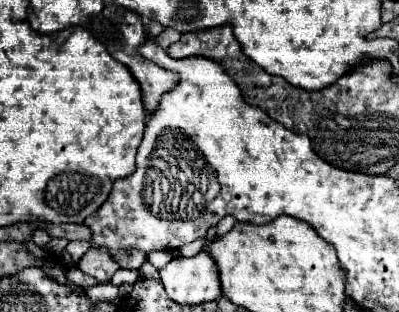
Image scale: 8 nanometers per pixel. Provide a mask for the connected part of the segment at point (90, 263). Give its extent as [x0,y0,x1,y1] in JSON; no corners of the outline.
[79,248,119,282]

